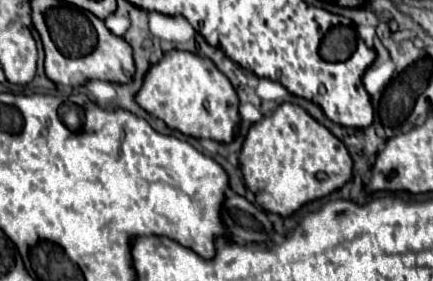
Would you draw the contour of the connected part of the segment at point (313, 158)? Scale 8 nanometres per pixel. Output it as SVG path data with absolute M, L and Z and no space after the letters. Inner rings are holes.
M293 103L279 105L269 117L263 117L249 129L239 161L245 185L255 193L257 203L281 217L291 217L303 205L341 189L351 181L353 171L347 147L303 107ZM317 173L325 173L327 179L317 181Z

